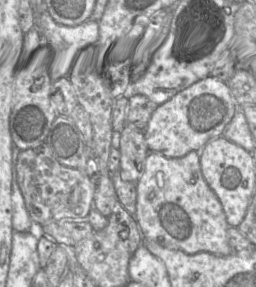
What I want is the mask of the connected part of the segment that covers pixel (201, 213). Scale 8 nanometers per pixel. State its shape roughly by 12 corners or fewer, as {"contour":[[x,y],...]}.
{"contour":[[199,151],[149,152],[136,182],[142,238],[232,253]]}

